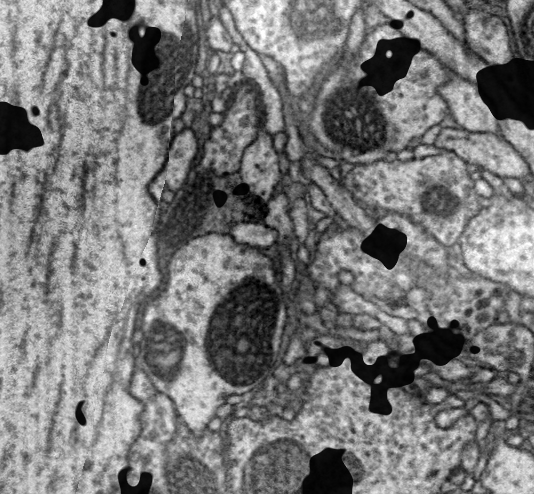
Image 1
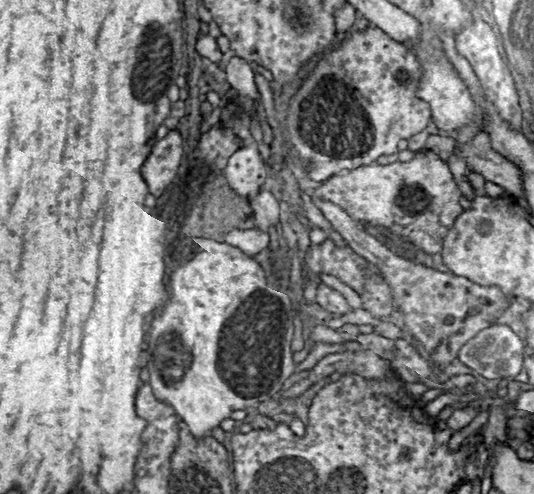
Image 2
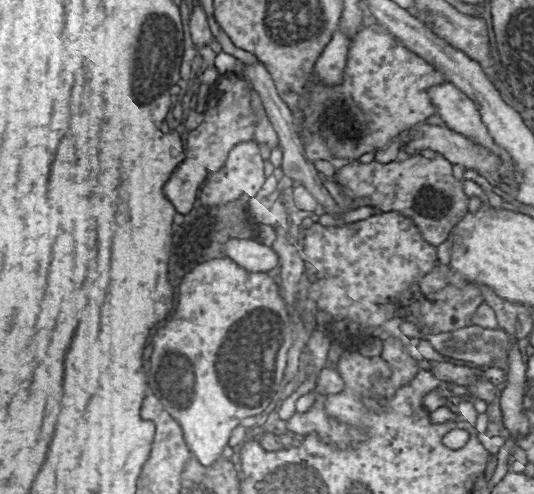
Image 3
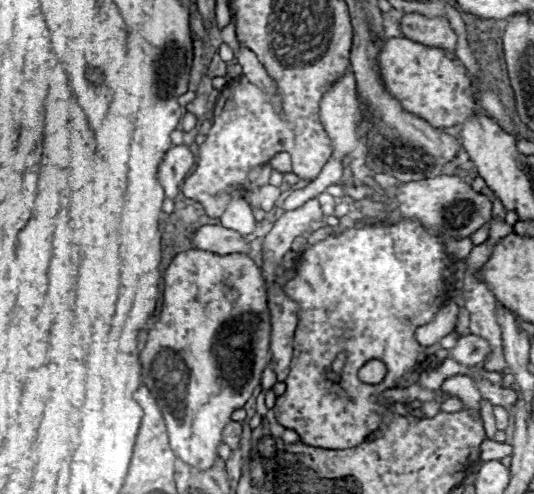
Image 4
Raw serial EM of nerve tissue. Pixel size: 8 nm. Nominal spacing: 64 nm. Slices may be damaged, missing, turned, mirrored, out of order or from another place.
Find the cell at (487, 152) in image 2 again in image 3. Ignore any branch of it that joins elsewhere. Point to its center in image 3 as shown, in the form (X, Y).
(461, 149)

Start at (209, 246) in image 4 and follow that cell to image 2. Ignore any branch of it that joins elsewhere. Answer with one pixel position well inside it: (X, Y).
(251, 242)

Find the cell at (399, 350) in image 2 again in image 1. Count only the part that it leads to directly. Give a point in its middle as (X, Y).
(451, 370)

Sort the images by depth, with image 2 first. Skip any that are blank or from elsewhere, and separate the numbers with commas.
2, 1, 3, 4

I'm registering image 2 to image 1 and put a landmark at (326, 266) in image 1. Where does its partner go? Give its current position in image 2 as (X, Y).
(311, 272)

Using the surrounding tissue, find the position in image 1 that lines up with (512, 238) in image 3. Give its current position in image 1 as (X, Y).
(527, 239)

